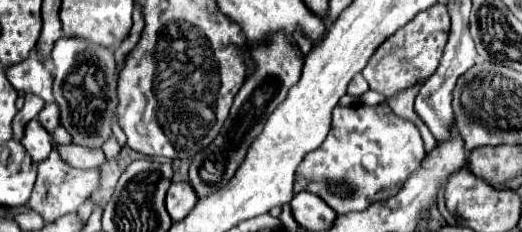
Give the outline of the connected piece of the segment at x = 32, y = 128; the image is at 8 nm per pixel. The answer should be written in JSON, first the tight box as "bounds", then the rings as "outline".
{"bounds":[21,120,53,162],"outline":[[[31,120],[25,126],[25,136],[23,136],[21,144],[25,146],[25,150],[31,154],[31,158],[35,162],[45,160],[49,156],[49,152],[53,150],[53,142],[51,142],[49,132],[37,120]]]}

